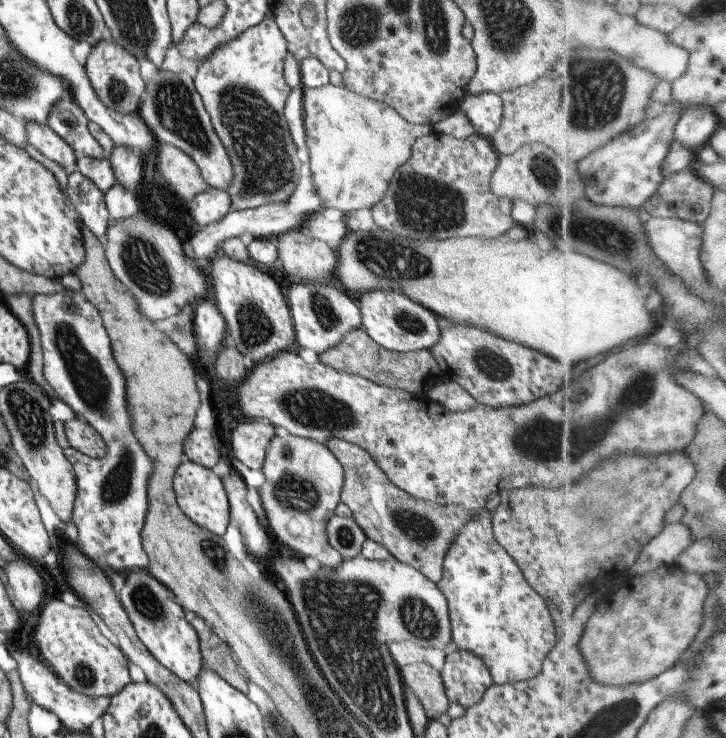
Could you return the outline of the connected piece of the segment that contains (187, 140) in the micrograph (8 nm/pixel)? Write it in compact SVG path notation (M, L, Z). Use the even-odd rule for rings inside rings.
M164 70L156 72L152 80L145 84L138 114L156 140L181 148L196 161L208 186L226 191L233 179L232 163L214 130L211 116L195 89L193 80L185 72L173 73Z

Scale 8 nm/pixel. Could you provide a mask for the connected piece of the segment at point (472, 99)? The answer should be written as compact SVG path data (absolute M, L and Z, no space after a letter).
M484 91L477 95L467 94L458 109L471 122L474 132L492 138L502 120L503 102L498 93Z

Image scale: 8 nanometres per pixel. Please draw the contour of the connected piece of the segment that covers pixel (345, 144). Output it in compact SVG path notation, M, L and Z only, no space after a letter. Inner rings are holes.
M328 83L320 88L303 88L303 127L305 130L305 146L310 150L309 162L310 162L310 174L312 185L310 186L317 195L320 197L322 206L321 209L332 209L335 211L343 212L344 214L348 212L354 212L355 210L360 210L360 208L372 208L382 197L386 194L388 190L390 181L393 178L393 174L404 164L411 155L412 145L414 141L421 136L426 136L430 132L434 131L434 125L423 124L417 125L414 123L409 123L404 120L394 108L385 102L371 99L370 97L358 94L349 88L343 87L342 85L334 85L334 83Z

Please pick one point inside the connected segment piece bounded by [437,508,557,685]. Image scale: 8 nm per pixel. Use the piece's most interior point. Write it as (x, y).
(495, 614)

